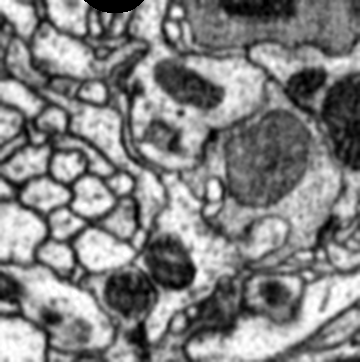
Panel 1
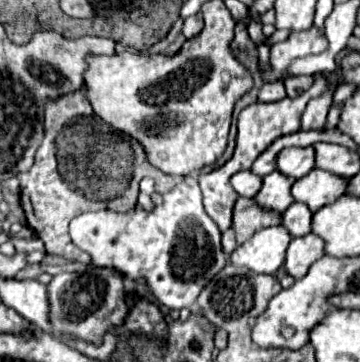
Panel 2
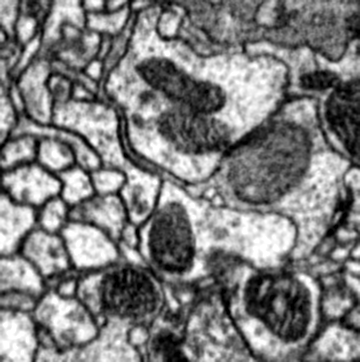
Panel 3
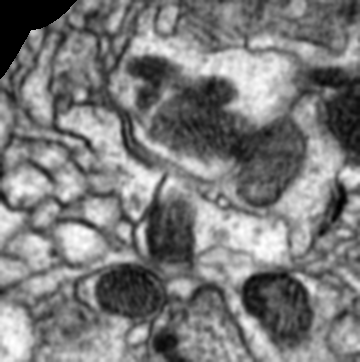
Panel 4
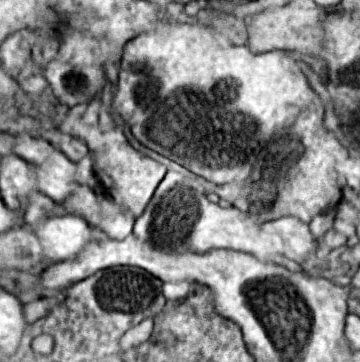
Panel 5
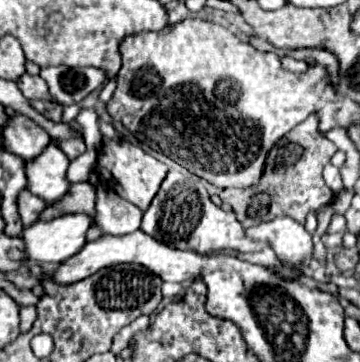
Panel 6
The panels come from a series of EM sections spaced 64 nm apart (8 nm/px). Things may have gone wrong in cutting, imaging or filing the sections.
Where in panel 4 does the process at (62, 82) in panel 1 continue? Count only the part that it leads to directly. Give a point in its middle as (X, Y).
(63, 100)

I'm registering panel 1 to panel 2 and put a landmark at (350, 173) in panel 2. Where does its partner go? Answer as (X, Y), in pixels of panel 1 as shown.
(6, 175)

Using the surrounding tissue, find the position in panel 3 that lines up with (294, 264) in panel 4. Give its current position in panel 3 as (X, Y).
(298, 265)

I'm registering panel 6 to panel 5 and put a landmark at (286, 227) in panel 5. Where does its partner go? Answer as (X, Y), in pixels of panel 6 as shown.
(282, 228)

